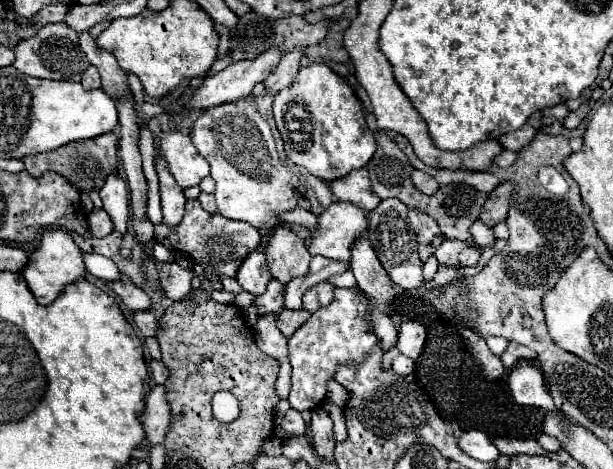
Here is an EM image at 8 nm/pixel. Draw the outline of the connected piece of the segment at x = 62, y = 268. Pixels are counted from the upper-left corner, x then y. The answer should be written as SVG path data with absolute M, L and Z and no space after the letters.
M46 230L42 234L40 248L30 256L26 268L22 270L22 276L28 282L28 288L34 294L36 302L40 306L48 306L62 294L62 290L68 284L84 280L86 266L84 266L82 250L74 244L74 240L72 240L72 236L68 232L64 232L64 230Z

